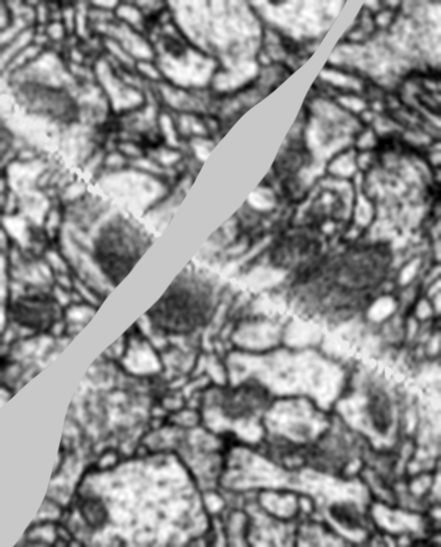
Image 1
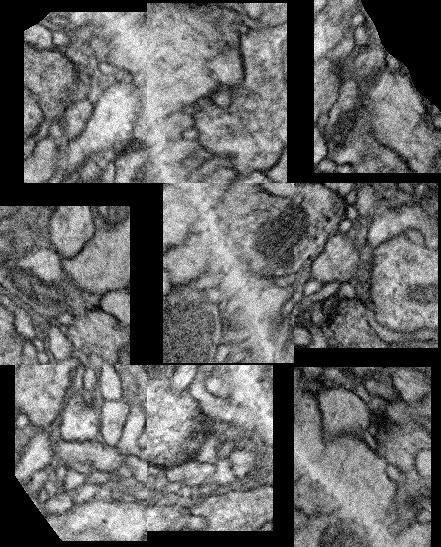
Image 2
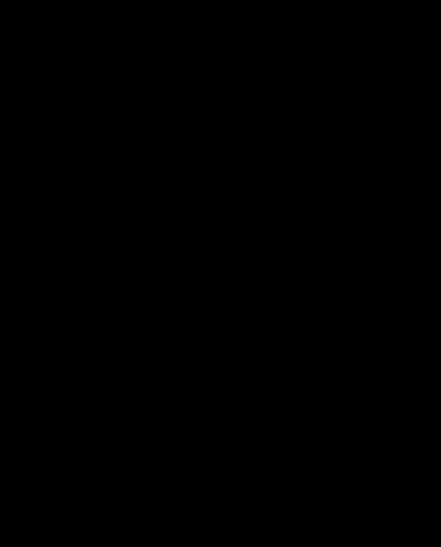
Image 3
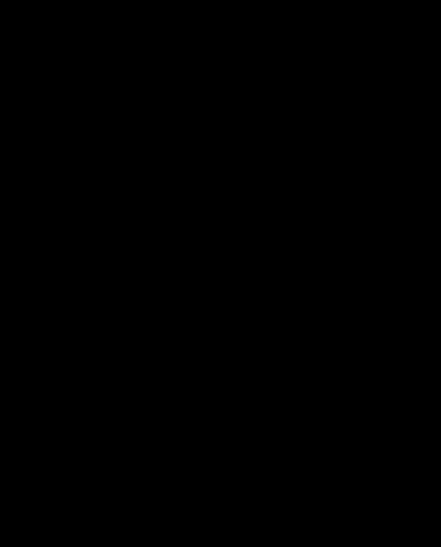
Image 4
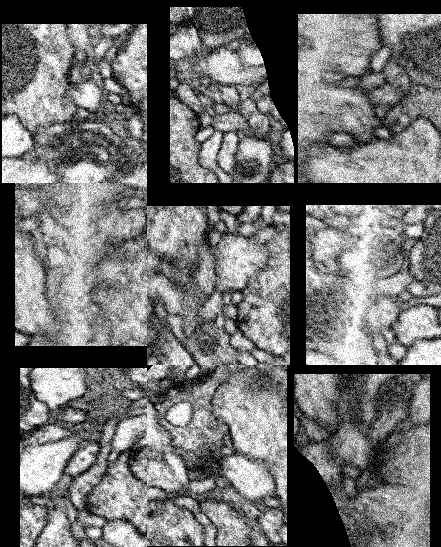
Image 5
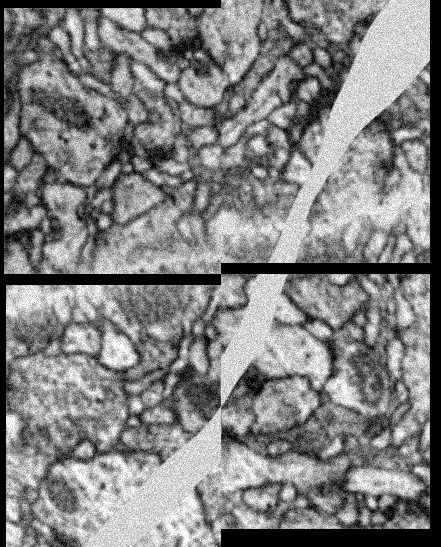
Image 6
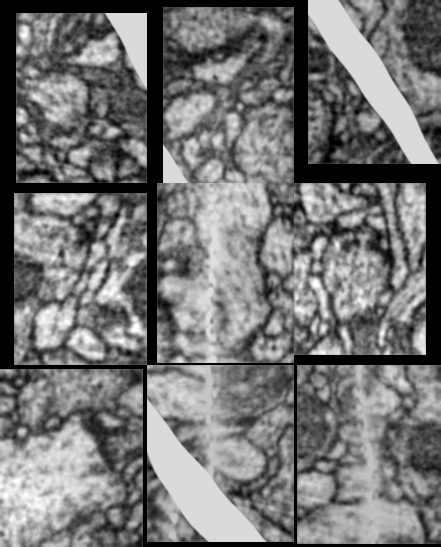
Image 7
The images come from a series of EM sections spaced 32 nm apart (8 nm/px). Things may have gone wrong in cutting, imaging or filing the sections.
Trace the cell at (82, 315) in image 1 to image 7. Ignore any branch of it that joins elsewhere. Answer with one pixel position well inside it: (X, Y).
(85, 343)

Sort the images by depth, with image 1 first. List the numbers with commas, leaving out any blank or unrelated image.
1, 6, 2, 5, 7

